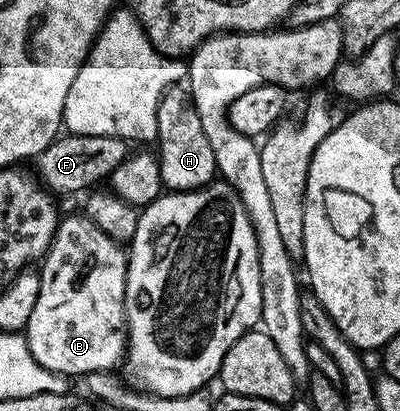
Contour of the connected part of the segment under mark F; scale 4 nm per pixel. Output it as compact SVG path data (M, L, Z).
M71 135L57 136L42 151L40 156L35 158L35 176L41 185L53 194L59 193L80 193L91 190L103 179L111 178L112 172L129 155L130 145L122 137L111 137L110 135Z

